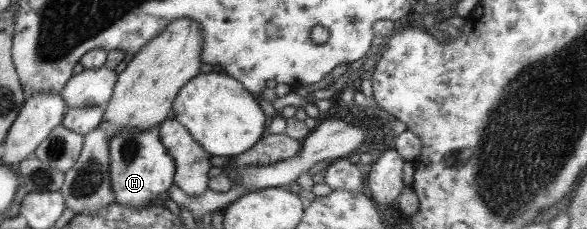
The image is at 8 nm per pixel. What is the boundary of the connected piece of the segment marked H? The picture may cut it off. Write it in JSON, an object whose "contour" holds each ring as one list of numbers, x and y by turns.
{"contour":[[157,125,147,132,125,131,114,134,109,141,110,178,116,204,126,208,148,208,158,194,166,192,174,182,176,164,167,148,160,140,160,128]]}

